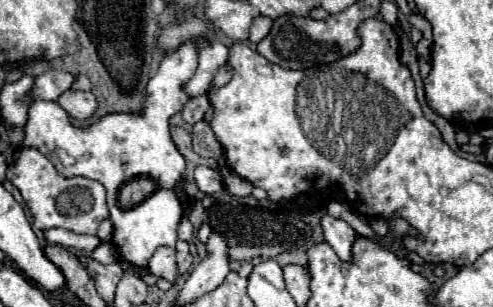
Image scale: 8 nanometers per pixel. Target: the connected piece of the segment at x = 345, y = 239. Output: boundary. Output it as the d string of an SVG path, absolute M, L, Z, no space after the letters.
M329 214L323 216L321 224L323 224L323 232L325 232L327 244L337 252L337 256L339 256L341 260L349 262L349 260L353 258L351 246L353 246L353 242L357 240L355 230L353 230L345 220L333 218L333 216L329 216Z

